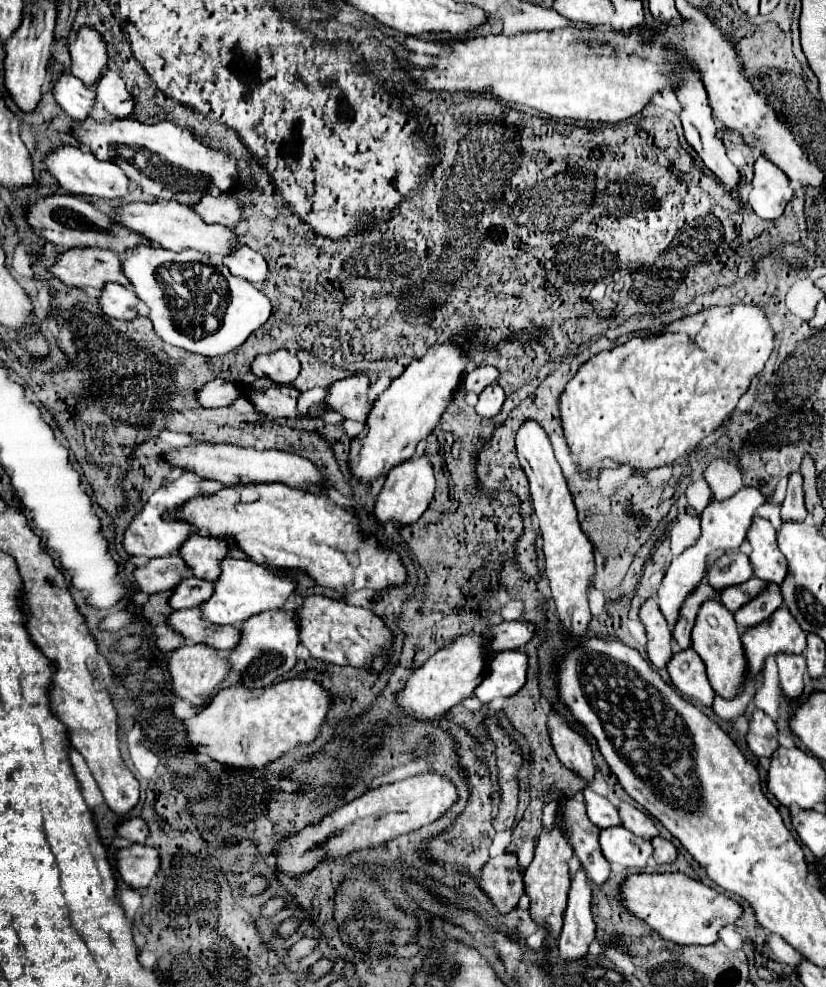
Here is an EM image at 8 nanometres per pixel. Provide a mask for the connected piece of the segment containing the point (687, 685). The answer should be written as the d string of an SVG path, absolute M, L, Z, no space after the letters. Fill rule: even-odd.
M689 648L677 652L667 664L667 670L673 684L683 696L699 700L705 706L713 704L715 690L711 690L711 684L707 682L707 670L695 650Z

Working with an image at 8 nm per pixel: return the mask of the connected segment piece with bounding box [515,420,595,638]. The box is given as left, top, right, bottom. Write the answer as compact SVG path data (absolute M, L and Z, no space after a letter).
M527 420L519 428L515 442L517 442L519 462L525 468L525 474L529 478L535 514L541 524L543 552L545 552L545 560L547 560L545 576L551 586L551 596L553 596L553 602L555 602L555 608L559 614L561 628L569 638L581 636L581 634L585 634L585 630L591 622L587 588L595 576L593 544L581 530L581 524L577 520L577 510L573 504L573 496L567 488L561 466L555 460L555 454L553 454L553 448L551 448L551 442L549 442L545 430L537 422Z

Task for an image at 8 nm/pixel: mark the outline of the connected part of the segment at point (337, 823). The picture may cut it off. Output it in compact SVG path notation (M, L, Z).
M439 772L419 774L367 790L363 796L325 816L321 824L309 826L287 842L281 842L277 846L279 868L285 870L289 876L305 874L327 856L347 856L349 852L367 850L411 830L419 830L421 826L427 826L441 818L457 802L457 796L459 794L455 784Z

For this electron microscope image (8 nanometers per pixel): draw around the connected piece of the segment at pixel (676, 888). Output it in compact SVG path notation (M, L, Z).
M681 872L629 876L621 888L621 894L627 910L631 910L665 940L683 946L717 942L719 930L727 924L735 924L743 914L743 906L739 902Z

